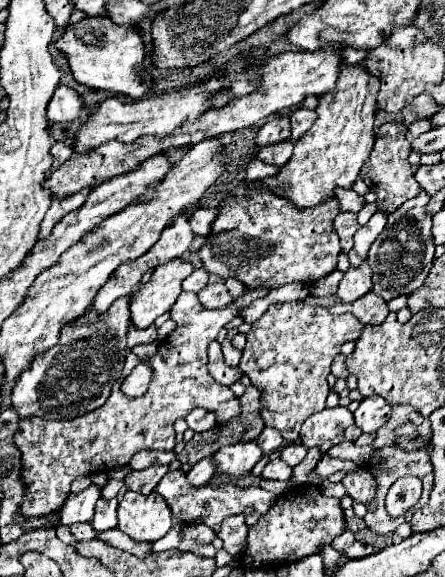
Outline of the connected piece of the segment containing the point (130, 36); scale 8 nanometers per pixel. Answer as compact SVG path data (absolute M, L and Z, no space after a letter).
M86 16L80 22L66 26L64 34L56 40L56 48L66 56L76 82L88 88L112 90L122 96L140 98L154 86L148 74L138 70L144 60L144 44L140 34L134 28L114 24L106 16Z

